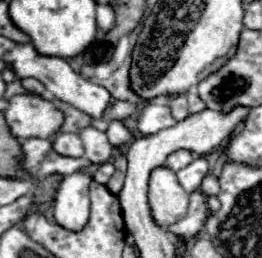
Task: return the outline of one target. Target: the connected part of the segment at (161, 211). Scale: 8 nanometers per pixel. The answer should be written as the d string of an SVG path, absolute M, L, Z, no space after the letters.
M156 168L150 176L150 208L158 226L172 226L188 212L188 194L176 182L172 170Z

